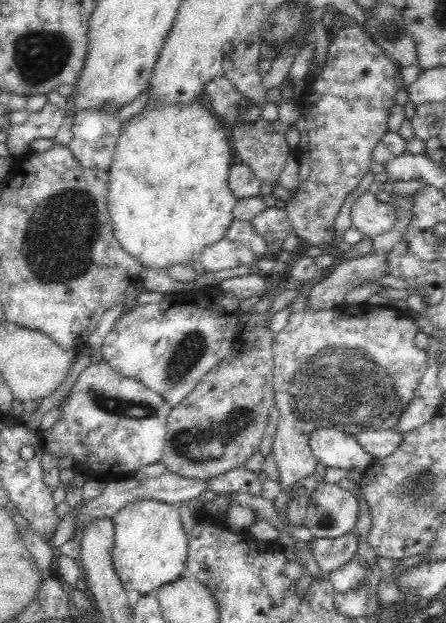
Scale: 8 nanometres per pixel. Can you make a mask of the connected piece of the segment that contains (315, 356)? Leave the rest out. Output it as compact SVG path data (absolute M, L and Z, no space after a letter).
M299 295L290 303L293 311L288 324L275 335L272 345L274 402L279 420L271 454L278 466L280 489L291 487L299 479L314 473L318 461L310 451L308 439L318 427L338 429L350 435L362 430L393 429L414 398L428 367L426 351L416 347L414 342L419 327L402 305L378 307L367 302L358 305L343 303L314 312L306 298Z

